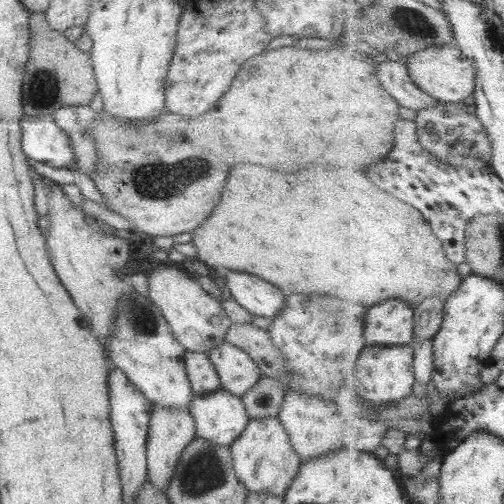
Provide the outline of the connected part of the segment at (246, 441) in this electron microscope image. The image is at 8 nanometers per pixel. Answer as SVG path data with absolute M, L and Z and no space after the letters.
M277 417L249 419L243 432L228 447L235 476L248 492L269 492L282 497L301 464L299 456L289 444L287 432L283 430Z

